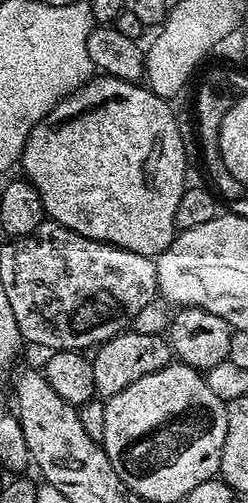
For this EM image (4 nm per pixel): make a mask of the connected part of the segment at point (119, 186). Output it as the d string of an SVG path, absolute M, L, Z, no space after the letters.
M93 76L77 88L72 94L68 94L54 107L38 125L32 129L30 136L24 145L22 155L23 177L32 183L32 187L38 192L38 196L44 205L44 213L49 219L90 240L108 242L111 246L117 246L130 252L138 252L142 256L155 259L162 251L168 249L172 239L176 237L178 229L175 224L175 212L178 211L179 201L186 187L184 173L188 170L188 158L184 155L184 138L180 135L180 126L176 123L176 114L171 110L169 103L160 98L147 85L140 82L127 82L107 76Z

